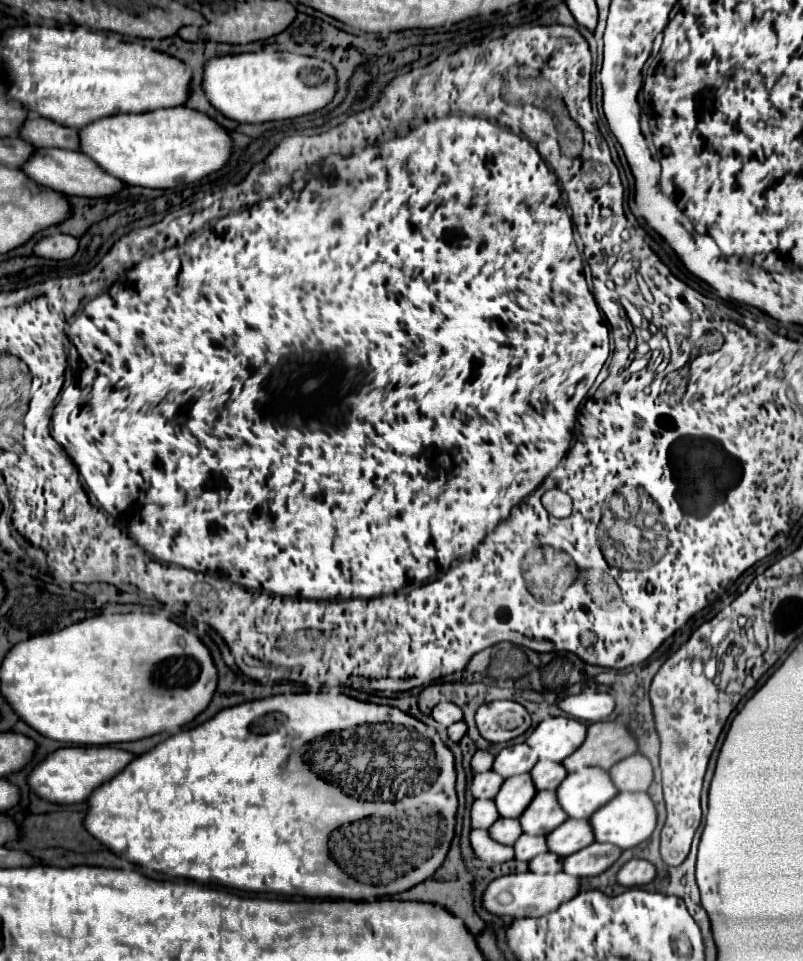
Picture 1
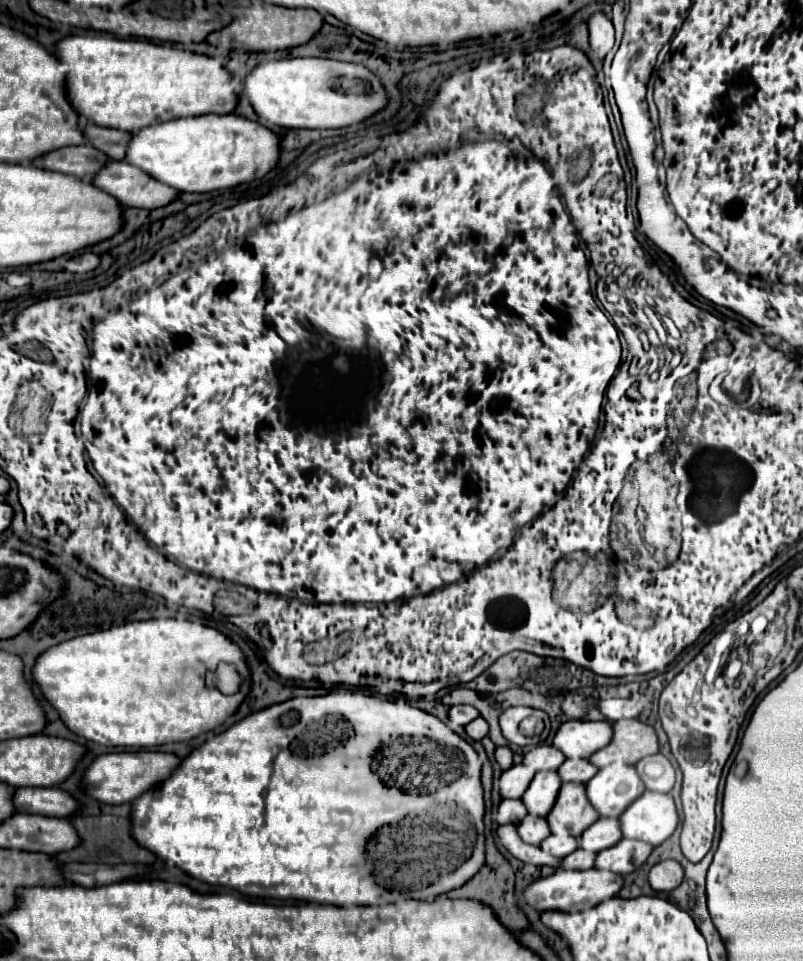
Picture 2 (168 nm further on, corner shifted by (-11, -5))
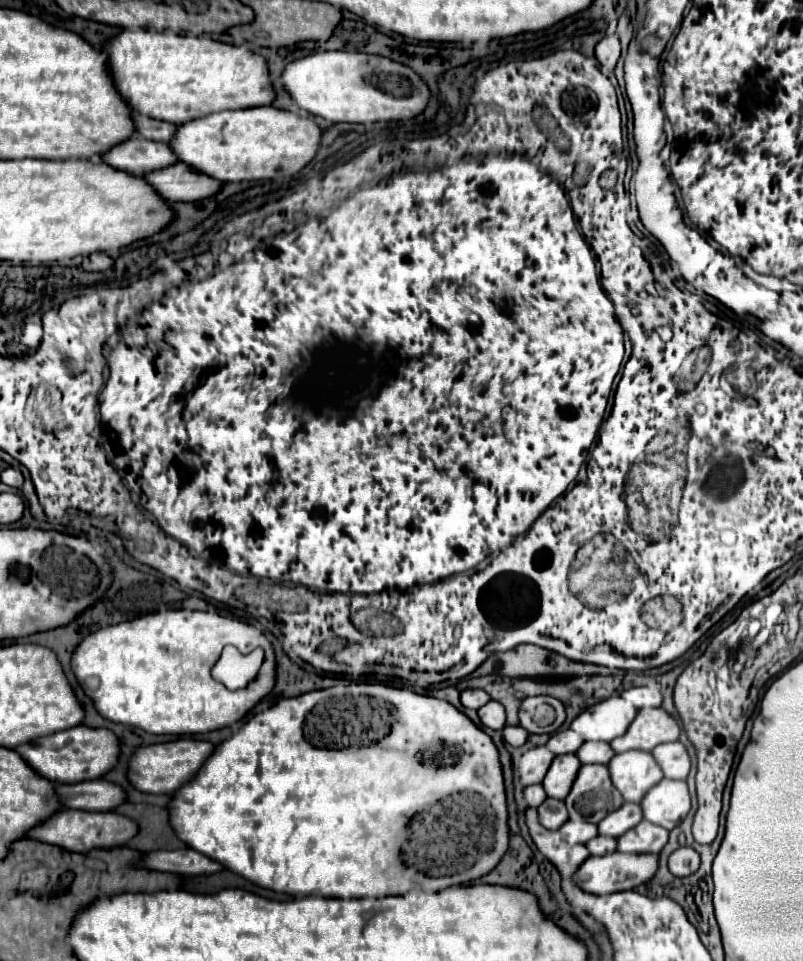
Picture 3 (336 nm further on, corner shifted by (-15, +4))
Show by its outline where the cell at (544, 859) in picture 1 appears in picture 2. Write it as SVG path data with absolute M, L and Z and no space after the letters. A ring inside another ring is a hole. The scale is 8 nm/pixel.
M575 850L573 854L565 856L559 862L559 870L589 870L589 868L593 868L593 860L595 860L593 852Z

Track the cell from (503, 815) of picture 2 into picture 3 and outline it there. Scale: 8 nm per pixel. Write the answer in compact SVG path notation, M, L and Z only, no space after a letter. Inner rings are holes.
M531 785L525 789L525 799L527 799L529 807L539 807L547 799L547 793L545 793L543 785Z

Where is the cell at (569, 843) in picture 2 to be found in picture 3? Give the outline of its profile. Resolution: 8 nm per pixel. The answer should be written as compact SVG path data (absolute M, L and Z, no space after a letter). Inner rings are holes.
M567 821L561 829L561 837L569 843L587 843L589 839L597 837L597 825L595 823L579 823L579 821Z

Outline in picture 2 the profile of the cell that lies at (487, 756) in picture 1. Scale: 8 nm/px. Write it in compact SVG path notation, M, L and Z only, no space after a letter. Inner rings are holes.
M501 746L495 750L495 760L501 766L501 770L509 770L513 766L513 754L507 746Z

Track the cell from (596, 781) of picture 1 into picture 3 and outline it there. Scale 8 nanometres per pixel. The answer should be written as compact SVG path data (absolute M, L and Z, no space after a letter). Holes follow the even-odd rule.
M625 751L609 761L611 781L625 801L639 803L645 793L663 779L655 757L647 751Z

